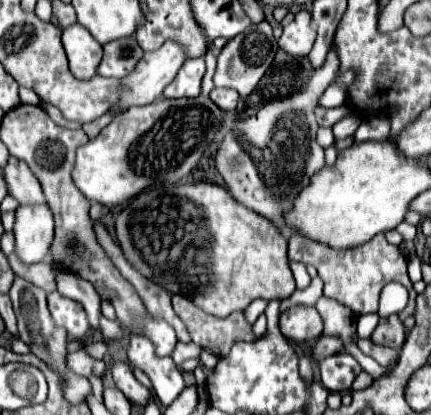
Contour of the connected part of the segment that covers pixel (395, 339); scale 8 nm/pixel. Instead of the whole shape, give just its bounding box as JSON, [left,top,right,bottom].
[371,315,405,349]

